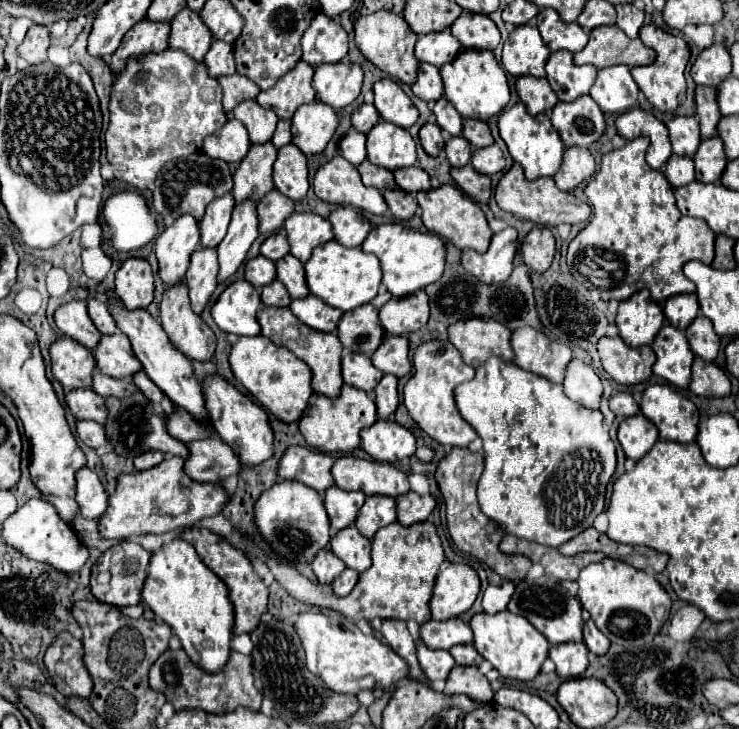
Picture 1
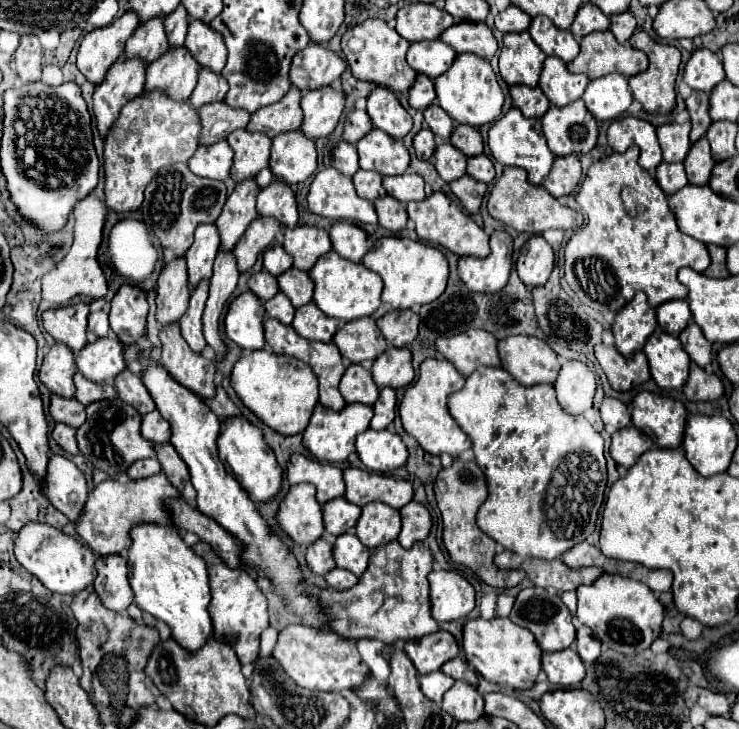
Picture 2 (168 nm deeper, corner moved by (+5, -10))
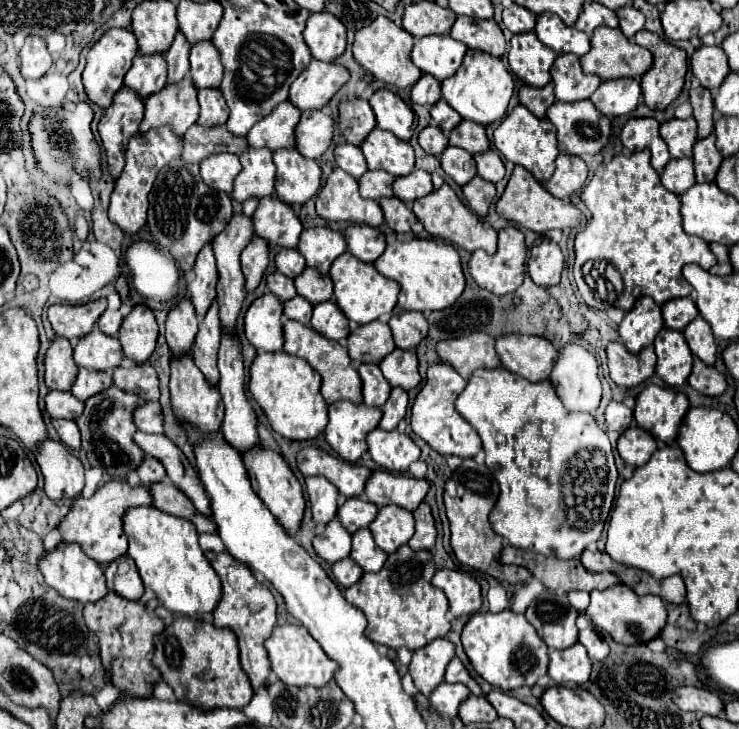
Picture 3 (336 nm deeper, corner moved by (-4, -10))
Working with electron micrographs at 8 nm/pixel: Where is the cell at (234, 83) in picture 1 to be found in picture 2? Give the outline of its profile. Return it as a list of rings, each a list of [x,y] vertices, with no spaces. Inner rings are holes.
[[[213,102],[211,106],[199,108],[201,118],[201,144],[215,144],[227,138],[229,132],[237,128],[245,128],[249,122],[249,114],[245,110],[231,110],[227,102]]]

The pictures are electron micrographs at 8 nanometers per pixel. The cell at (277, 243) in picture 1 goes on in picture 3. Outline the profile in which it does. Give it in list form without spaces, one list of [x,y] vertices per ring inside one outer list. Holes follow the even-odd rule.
[[[282,248],[276,254],[276,266],[288,278],[296,278],[306,268],[306,260],[298,254],[296,248]]]

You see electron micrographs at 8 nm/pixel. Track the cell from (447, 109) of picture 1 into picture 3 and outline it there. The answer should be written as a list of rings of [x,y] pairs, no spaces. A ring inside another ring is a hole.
[[[444,98],[432,106],[430,114],[432,114],[432,118],[436,120],[436,124],[440,126],[440,130],[444,130],[446,134],[448,134],[452,128],[456,128],[456,126],[460,124],[460,120],[462,120],[462,116],[460,116],[456,110],[452,110],[452,108],[446,104]]]

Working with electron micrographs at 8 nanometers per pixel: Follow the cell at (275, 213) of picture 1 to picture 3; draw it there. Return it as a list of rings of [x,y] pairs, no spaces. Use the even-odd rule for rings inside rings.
[[[258,236],[252,238],[252,242],[244,248],[240,262],[242,262],[242,272],[246,278],[246,292],[254,292],[256,286],[260,284],[266,268],[268,268],[268,244],[260,240]]]

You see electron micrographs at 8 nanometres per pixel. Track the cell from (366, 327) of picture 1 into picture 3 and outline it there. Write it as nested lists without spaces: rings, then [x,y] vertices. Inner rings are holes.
[[[370,322],[368,326],[358,326],[348,336],[348,352],[354,362],[378,364],[384,356],[394,350],[394,338],[390,326],[382,322]]]

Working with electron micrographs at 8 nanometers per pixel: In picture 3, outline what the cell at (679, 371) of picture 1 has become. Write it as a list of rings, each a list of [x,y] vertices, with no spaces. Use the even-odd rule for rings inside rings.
[[[662,328],[654,340],[656,348],[656,376],[662,378],[668,386],[682,386],[692,370],[692,352],[684,340],[684,334],[678,330]]]

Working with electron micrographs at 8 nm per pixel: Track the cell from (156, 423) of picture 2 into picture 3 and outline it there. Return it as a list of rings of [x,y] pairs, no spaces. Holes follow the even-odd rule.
[[[140,402],[134,410],[134,424],[146,434],[162,434],[162,410],[158,402]]]

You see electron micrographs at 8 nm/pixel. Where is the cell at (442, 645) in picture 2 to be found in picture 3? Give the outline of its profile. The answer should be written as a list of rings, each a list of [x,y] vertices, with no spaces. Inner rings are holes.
[[[438,638],[412,654],[408,672],[420,694],[430,696],[432,690],[440,682],[444,682],[444,670],[452,656],[454,656],[454,644],[448,638]]]

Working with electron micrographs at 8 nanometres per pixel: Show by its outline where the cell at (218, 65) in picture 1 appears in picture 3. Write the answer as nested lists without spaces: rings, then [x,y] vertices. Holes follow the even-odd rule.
[[[200,90],[198,92],[200,100],[200,118],[198,124],[204,128],[210,126],[220,126],[226,124],[228,120],[228,106],[224,102],[224,96],[220,90]]]

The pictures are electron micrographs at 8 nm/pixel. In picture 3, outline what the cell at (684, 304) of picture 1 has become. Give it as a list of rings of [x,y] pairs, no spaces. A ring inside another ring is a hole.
[[[690,296],[688,298],[674,298],[674,300],[668,300],[666,304],[662,304],[664,324],[672,330],[684,330],[684,326],[696,316],[698,316],[698,310],[696,310],[696,304]]]

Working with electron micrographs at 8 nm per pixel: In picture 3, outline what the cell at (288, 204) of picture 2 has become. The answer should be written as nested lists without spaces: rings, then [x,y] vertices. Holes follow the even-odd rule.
[[[276,196],[258,200],[252,216],[254,234],[264,238],[270,248],[296,248],[302,224],[292,206],[286,206]]]

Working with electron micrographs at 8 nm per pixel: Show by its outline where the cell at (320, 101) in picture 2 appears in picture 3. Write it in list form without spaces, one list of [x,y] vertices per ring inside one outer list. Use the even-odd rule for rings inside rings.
[[[326,110],[304,112],[294,130],[296,150],[308,160],[318,160],[330,146],[332,132],[334,122]]]

